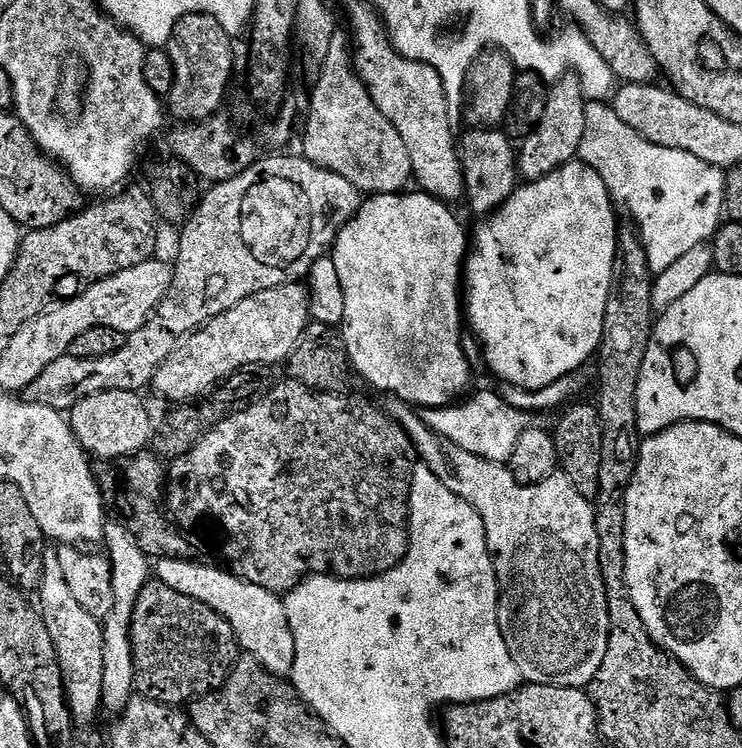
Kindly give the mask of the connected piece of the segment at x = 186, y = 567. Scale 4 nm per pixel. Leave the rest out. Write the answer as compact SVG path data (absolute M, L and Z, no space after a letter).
M157 559L154 564L154 576L161 584L170 586L170 590L178 590L178 594L186 594L190 598L197 600L200 596L214 596L210 598L214 604L211 604L209 610L217 612L228 623L232 630L235 643L245 648L247 655L251 659L257 660L260 665L270 673L271 676L284 678L292 671L294 662L294 640L290 634L286 616L284 614L284 604L277 593L270 590L262 590L262 586L254 586L245 580L239 580L231 572L223 567L211 568L208 564L196 564L195 559L188 560L167 560Z

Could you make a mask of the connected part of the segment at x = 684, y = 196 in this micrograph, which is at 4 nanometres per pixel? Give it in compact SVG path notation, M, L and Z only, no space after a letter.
M588 100L585 103L584 133L578 156L600 175L602 182L606 182L613 201L617 205L624 204L625 210L632 215L637 228L635 231L644 250L644 259L648 261L652 274L666 270L698 243L711 241L721 227L722 217L726 212L725 173L702 162L702 158L694 158L694 154L686 154L686 150L670 150L642 138L637 132L630 130L630 126L626 126L626 122L622 122L607 103L599 100Z

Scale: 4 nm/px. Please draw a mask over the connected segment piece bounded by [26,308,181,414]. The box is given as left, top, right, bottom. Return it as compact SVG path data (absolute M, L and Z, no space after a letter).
M153 309L147 322L137 332L127 333L126 339L114 354L89 360L79 360L67 354L59 356L54 362L50 362L50 366L44 368L44 373L26 389L27 399L34 404L50 406L64 414L84 397L99 392L122 390L139 393L140 388L146 388L151 383L156 368L165 361L181 339L180 335L172 332L176 324L160 324L160 320L155 320L152 316L160 316L160 311Z

